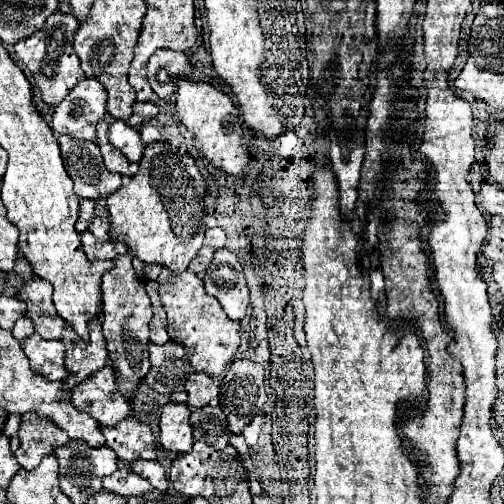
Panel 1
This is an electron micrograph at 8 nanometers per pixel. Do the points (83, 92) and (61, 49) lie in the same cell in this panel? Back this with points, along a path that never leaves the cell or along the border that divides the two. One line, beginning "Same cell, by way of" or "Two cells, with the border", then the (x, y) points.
Two cells, with the border (52, 109), (57, 107), (58, 103), (61, 103), (66, 98), (66, 95), (85, 78)

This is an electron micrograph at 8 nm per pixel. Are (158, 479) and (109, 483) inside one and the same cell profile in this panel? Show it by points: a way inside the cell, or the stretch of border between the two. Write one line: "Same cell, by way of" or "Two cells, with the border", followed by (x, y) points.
Two cells, with the border (125, 462), (125, 466), (128, 469), (130, 469), (130, 471), (133, 471), (134, 473), (143, 476), (144, 479), (147, 479), (150, 482), (151, 487)

